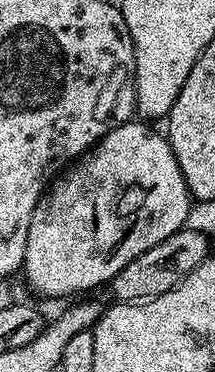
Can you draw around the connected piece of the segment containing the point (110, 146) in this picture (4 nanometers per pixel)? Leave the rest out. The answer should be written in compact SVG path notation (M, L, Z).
M128 122L117 126L109 134L105 134L99 139L99 143L94 145L86 154L78 157L48 187L44 196L39 199L39 205L33 210L33 218L29 222L29 238L25 242L25 258L21 269L22 275L27 275L27 280L31 283L31 288L35 292L40 292L43 296L71 296L76 294L87 294L90 288L95 288L98 284L106 285L121 270L121 266L129 266L129 262L133 262L133 258L137 258L141 254L145 254L145 250L149 250L153 246L157 246L157 242L165 242L165 238L169 238L169 234L173 234L177 229L184 227L188 223L187 215L191 212L191 204L193 205L193 197L185 178L181 174L181 166L177 166L177 158L171 149L171 143L167 141L166 135L162 131L154 132L152 125L147 122L139 122L143 124L135 124L136 122Z

